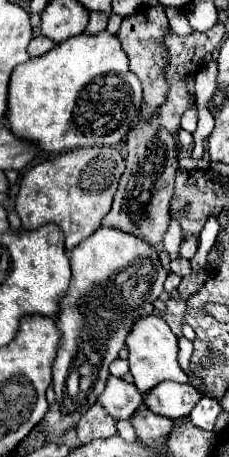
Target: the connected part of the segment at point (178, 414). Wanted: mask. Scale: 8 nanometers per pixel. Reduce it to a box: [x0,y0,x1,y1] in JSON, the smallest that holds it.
[144,382,200,420]

